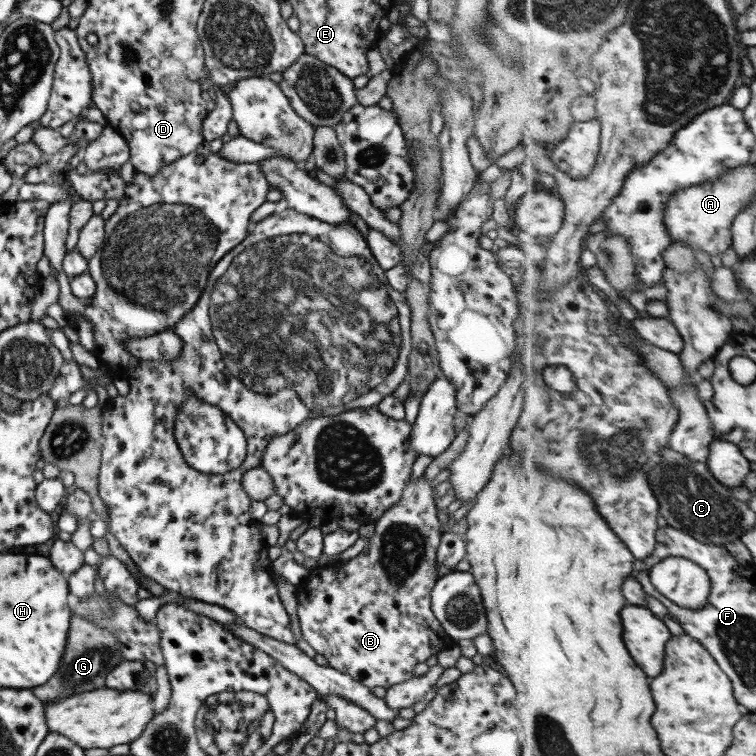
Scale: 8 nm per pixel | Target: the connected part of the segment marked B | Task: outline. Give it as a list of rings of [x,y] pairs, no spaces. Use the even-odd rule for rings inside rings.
[[[425,474],[417,478],[416,482],[408,480],[405,484],[401,498],[397,500],[397,504],[393,504],[374,521],[373,533],[367,539],[363,550],[358,556],[345,561],[340,567],[326,566],[321,571],[312,571],[295,589],[295,598],[297,599],[296,614],[298,618],[299,630],[301,638],[315,650],[315,654],[321,654],[327,660],[327,665],[335,670],[349,675],[353,680],[361,682],[367,688],[381,686],[389,688],[389,686],[403,682],[413,676],[412,670],[415,664],[425,662],[427,658],[436,656],[446,646],[454,644],[453,640],[445,634],[439,621],[430,609],[430,592],[433,584],[438,579],[436,551],[442,533],[439,532],[439,524],[437,522],[435,503],[433,503],[432,488],[427,483]]]

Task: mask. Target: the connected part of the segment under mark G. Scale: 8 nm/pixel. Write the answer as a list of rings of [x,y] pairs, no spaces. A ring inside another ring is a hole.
[[[72,614],[69,620],[69,630],[67,630],[67,642],[65,642],[65,650],[63,650],[63,658],[61,658],[59,668],[45,684],[33,687],[31,692],[41,701],[41,704],[45,704],[81,692],[103,688],[105,687],[105,676],[119,662],[124,661],[123,655],[119,654],[121,654],[119,641],[109,629],[93,623],[91,619]]]

